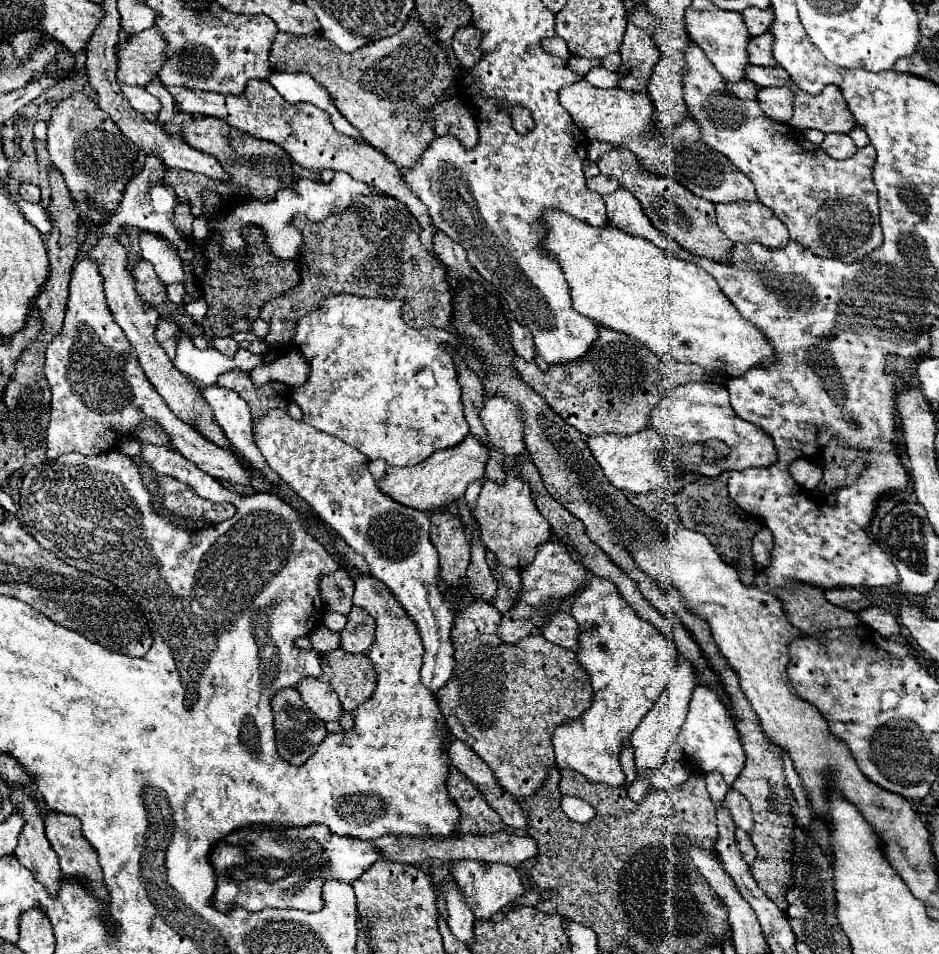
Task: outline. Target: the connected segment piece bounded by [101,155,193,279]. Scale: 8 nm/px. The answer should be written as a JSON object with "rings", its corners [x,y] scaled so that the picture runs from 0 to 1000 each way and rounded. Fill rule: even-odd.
{"rings":[[[159,162],[154,167],[154,175],[150,179],[150,183],[146,183],[142,188],[142,192],[137,192],[135,200],[133,200],[133,209],[129,211],[129,221],[116,232],[116,236],[112,236],[108,240],[110,246],[122,246],[129,242],[131,236],[144,236],[152,242],[159,242],[159,244],[165,244],[165,246],[171,246],[174,251],[178,251],[186,261],[188,261],[188,267],[195,276],[195,284],[197,284],[197,290],[203,292],[206,290],[206,280],[203,280],[203,271],[206,271],[206,263],[201,261],[199,253],[188,244],[186,236],[184,236],[184,221],[186,221],[186,215],[188,215],[188,206],[186,206],[186,200],[184,196],[176,194],[174,192],[174,181],[176,181],[176,175],[171,171],[171,167],[167,167],[165,162]]]}

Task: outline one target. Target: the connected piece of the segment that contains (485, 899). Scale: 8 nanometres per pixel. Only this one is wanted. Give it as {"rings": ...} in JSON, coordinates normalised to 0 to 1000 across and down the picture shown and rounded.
{"rings":[[[485,905],[480,911],[485,923],[495,934],[495,942],[502,949],[502,955],[506,955],[508,963],[521,963],[525,957],[534,955],[538,949],[546,947],[553,938],[559,936],[557,923],[548,909],[538,909],[531,905]]]}

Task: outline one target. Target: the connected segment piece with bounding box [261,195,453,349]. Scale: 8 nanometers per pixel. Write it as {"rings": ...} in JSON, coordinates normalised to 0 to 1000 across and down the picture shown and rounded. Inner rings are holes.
{"rings":[[[401,204],[401,206],[382,206],[378,209],[365,223],[350,225],[342,234],[329,232],[325,225],[316,225],[312,236],[323,242],[327,261],[318,269],[318,284],[321,284],[321,297],[312,303],[306,305],[304,309],[286,316],[278,324],[278,334],[286,339],[289,347],[282,353],[285,362],[296,366],[304,366],[312,355],[314,339],[316,334],[327,330],[329,326],[338,324],[340,316],[348,309],[357,307],[374,307],[382,311],[410,311],[410,313],[429,313],[429,334],[438,343],[476,343],[480,339],[480,328],[482,328],[482,318],[478,309],[478,297],[474,290],[474,282],[470,274],[459,269],[453,259],[446,255],[446,244],[448,238],[444,230],[436,223],[436,219],[412,204]]]}

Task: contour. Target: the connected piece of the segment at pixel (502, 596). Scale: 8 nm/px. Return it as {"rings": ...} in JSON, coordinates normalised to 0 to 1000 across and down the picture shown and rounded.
{"rings":[[[536,590],[527,592],[527,599],[534,603],[534,607],[529,607],[529,624],[525,626],[525,636],[536,645],[540,640],[544,640],[555,624],[555,601],[546,594],[540,594]]]}

